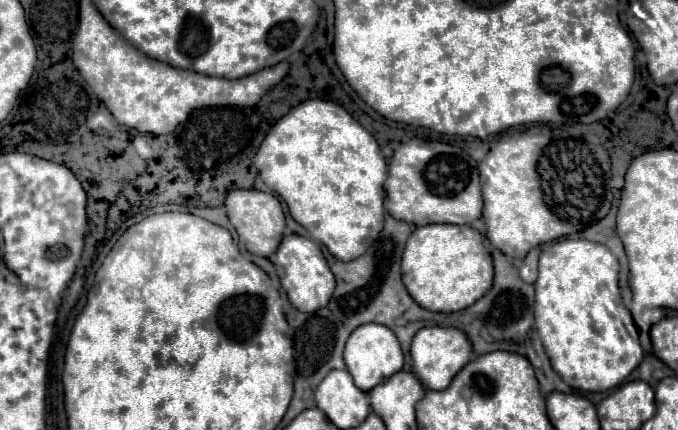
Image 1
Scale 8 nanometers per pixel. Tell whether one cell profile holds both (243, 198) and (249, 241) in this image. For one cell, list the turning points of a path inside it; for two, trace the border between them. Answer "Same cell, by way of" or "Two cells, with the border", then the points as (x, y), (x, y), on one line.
Same cell, by way of (242, 226)

